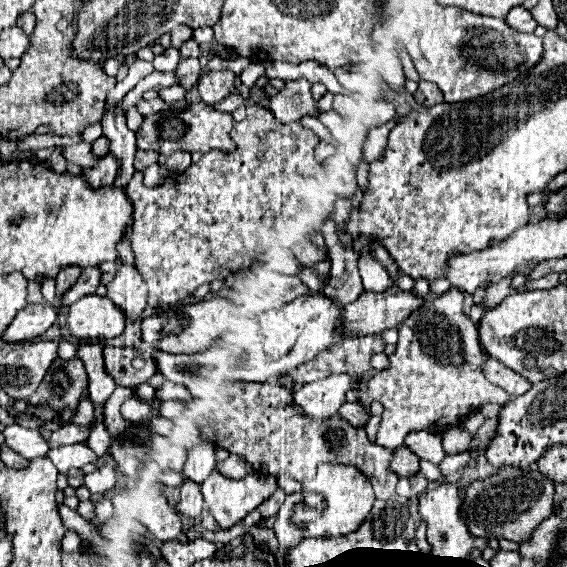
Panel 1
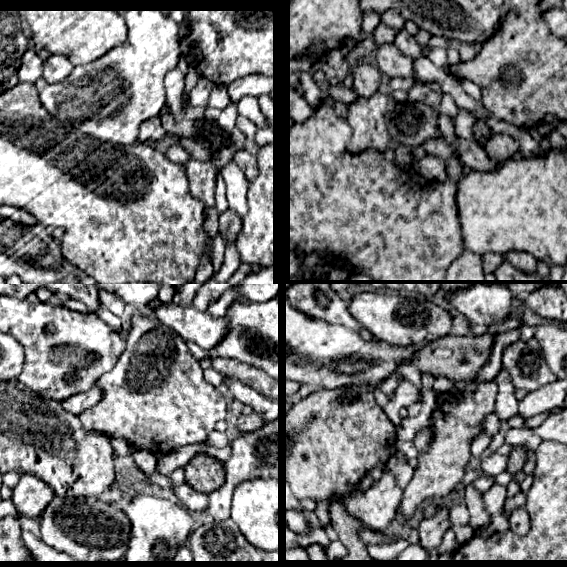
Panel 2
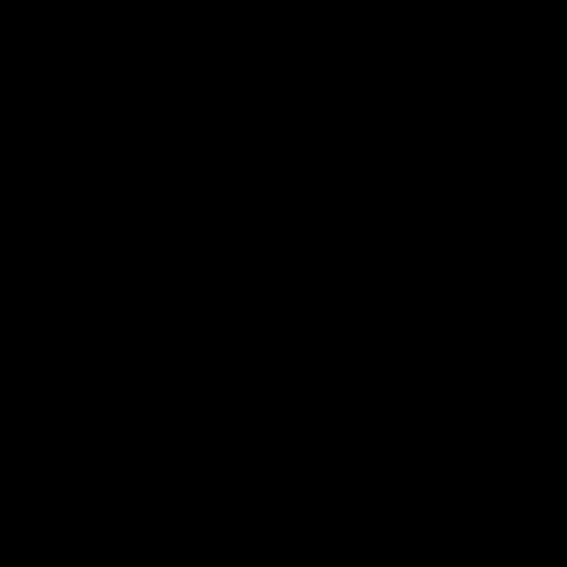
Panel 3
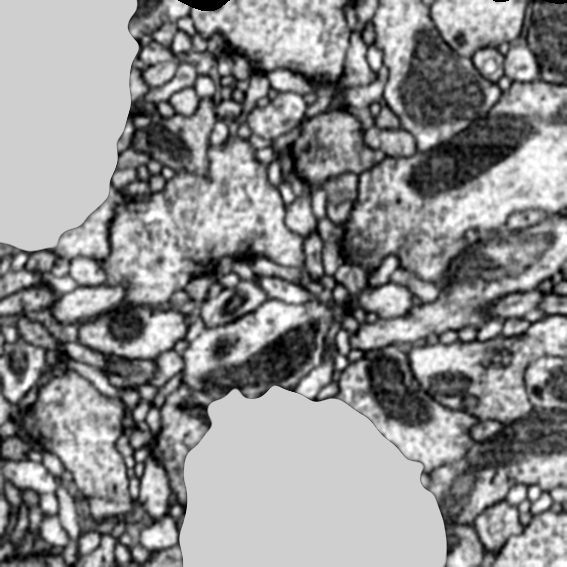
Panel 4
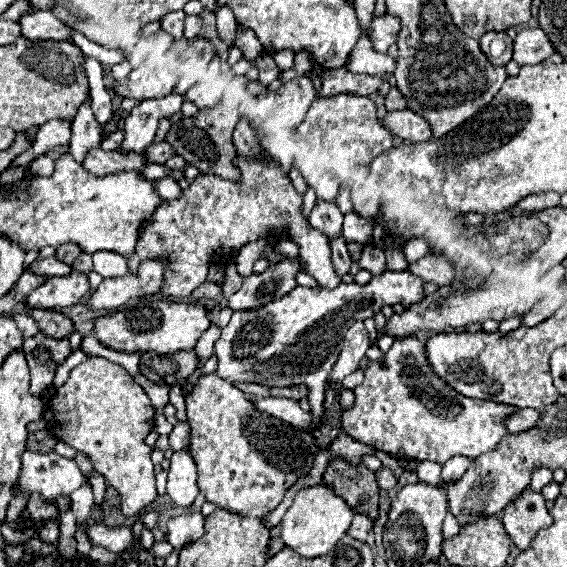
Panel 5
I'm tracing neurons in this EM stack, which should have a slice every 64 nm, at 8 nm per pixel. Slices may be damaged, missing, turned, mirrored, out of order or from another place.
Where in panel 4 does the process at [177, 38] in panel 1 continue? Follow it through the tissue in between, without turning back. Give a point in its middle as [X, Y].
[164, 36]

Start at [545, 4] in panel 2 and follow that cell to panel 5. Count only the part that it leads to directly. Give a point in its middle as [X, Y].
[17, 11]

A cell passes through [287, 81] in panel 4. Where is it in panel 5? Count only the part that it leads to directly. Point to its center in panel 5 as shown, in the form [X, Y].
[284, 61]

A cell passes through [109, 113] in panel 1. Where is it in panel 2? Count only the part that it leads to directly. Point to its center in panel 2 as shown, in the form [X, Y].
[463, 123]

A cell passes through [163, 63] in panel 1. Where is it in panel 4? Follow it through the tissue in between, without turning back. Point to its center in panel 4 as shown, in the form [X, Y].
[153, 55]

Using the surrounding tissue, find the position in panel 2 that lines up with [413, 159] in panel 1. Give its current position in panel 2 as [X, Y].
[166, 194]

